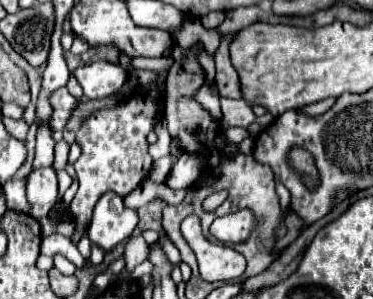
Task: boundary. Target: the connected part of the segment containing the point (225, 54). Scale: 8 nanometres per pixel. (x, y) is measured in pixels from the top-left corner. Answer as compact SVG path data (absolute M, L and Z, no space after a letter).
M234 34L224 36L216 54L214 54L214 58L216 58L216 82L220 88L220 96L240 100L242 98L240 78L238 78L238 72L234 70L234 66L230 62L230 50L228 50L232 38L234 38Z

